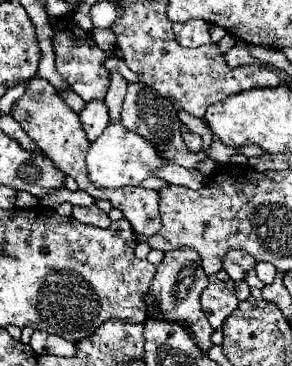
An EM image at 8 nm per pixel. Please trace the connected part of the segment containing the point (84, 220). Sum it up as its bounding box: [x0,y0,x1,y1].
[73,204,111,228]

